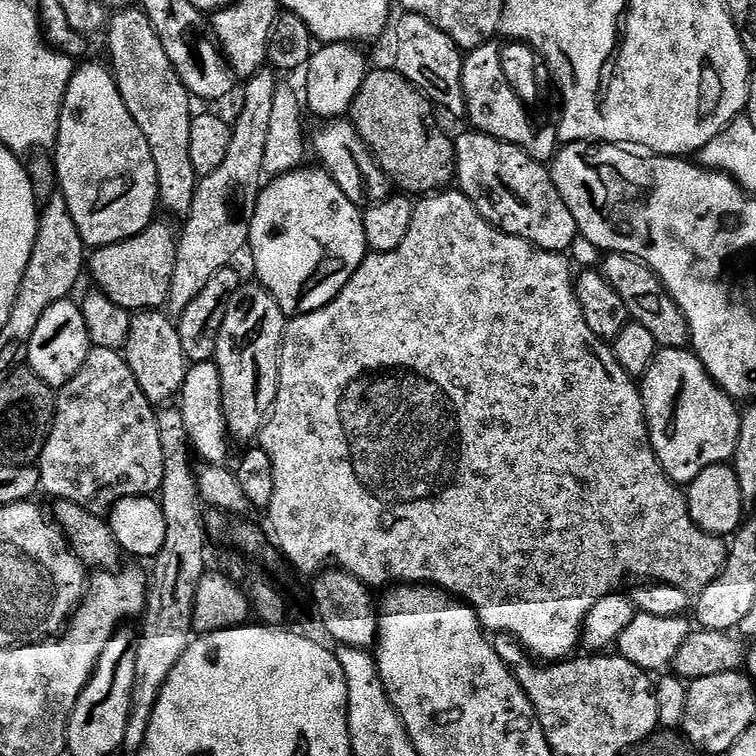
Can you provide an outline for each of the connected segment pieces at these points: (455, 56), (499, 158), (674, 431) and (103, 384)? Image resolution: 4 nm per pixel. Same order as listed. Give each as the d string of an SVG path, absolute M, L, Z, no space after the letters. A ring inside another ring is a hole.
M404 12L396 24L396 64L395 71L400 72L419 88L433 105L445 108L454 115L463 117L464 87L462 86L462 70L464 56L461 48L438 26L434 26L425 16L413 12Z
M467 131L454 140L454 176L457 181L460 179L459 191L472 199L491 224L499 225L510 235L520 236L548 252L567 253L567 248L578 240L578 229L574 214L570 214L552 180L551 171L532 153L516 144L488 136L485 132Z
M687 347L660 348L638 387L652 449L672 481L687 486L704 468L733 459L741 409L736 408L737 401L713 380L695 351Z
M93 347L82 367L65 384L59 385L56 392L56 406L42 440L44 449L38 463L40 488L56 500L72 500L82 505L119 484L129 484L132 487L129 489L144 494L159 493L163 482L163 458L156 411L146 394L142 394L142 386L138 386L123 355L115 348Z

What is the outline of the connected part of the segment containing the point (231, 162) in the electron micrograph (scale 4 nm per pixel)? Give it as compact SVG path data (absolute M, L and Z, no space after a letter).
M265 66L247 77L244 109L236 124L234 120L230 150L224 161L211 169L205 180L203 177L197 183L192 211L183 221L184 229L179 229L176 241L173 279L178 288L192 288L194 292L202 290L216 271L225 267L240 247L243 249L247 245L248 225L252 222L252 211L262 191L260 176L265 175L262 158L266 150L266 134L270 130L270 110L278 87L278 79L271 70L271 67Z

